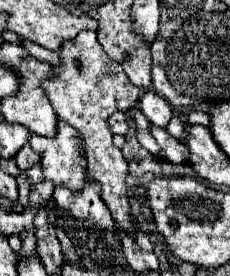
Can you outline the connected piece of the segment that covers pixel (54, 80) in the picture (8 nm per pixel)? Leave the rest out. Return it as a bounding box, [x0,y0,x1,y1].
[42,29,140,235]

